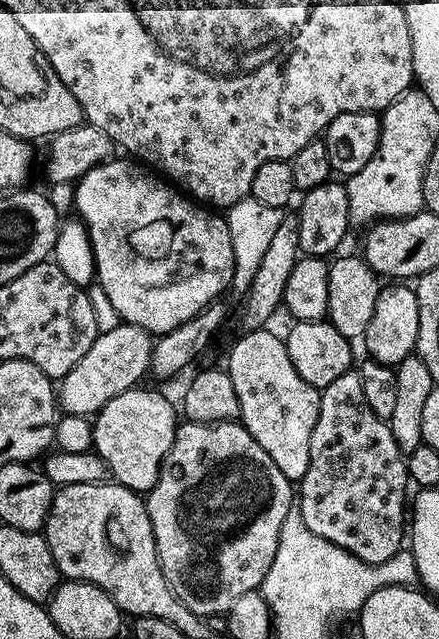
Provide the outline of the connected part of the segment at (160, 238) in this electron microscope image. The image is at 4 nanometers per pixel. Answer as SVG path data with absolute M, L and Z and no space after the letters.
M110 157L95 165L95 169L77 180L77 192L73 195L77 202L76 214L84 223L93 247L96 282L100 283L107 297L111 297L111 305L115 305L118 316L124 322L133 323L160 337L166 331L183 325L183 321L194 319L210 303L220 300L225 287L227 291L232 284L235 252L228 221L224 214L198 205L144 166L128 158L117 158Z

